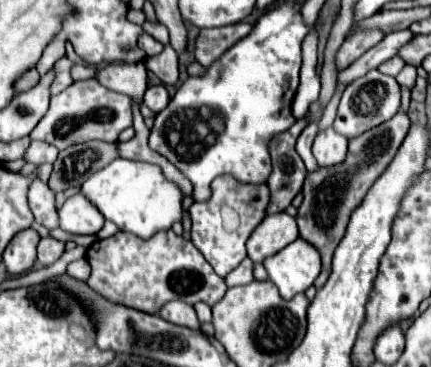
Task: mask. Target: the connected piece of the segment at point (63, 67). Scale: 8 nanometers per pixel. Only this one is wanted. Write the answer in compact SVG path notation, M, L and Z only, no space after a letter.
M62 57L62 59L54 65L56 79L54 79L54 81L52 81L52 85L50 85L50 95L58 95L58 93L60 93L60 91L64 91L68 85L72 85L70 67L72 67L72 61L70 61L68 57Z

